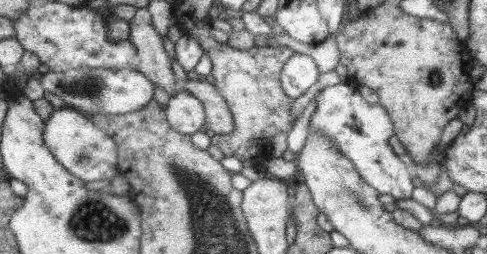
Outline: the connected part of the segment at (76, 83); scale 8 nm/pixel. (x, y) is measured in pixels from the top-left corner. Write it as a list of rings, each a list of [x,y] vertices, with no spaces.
[[[74,68],[41,74],[41,86],[65,101],[66,107],[91,117],[98,113],[120,115],[143,108],[154,97],[153,83],[135,69]]]

